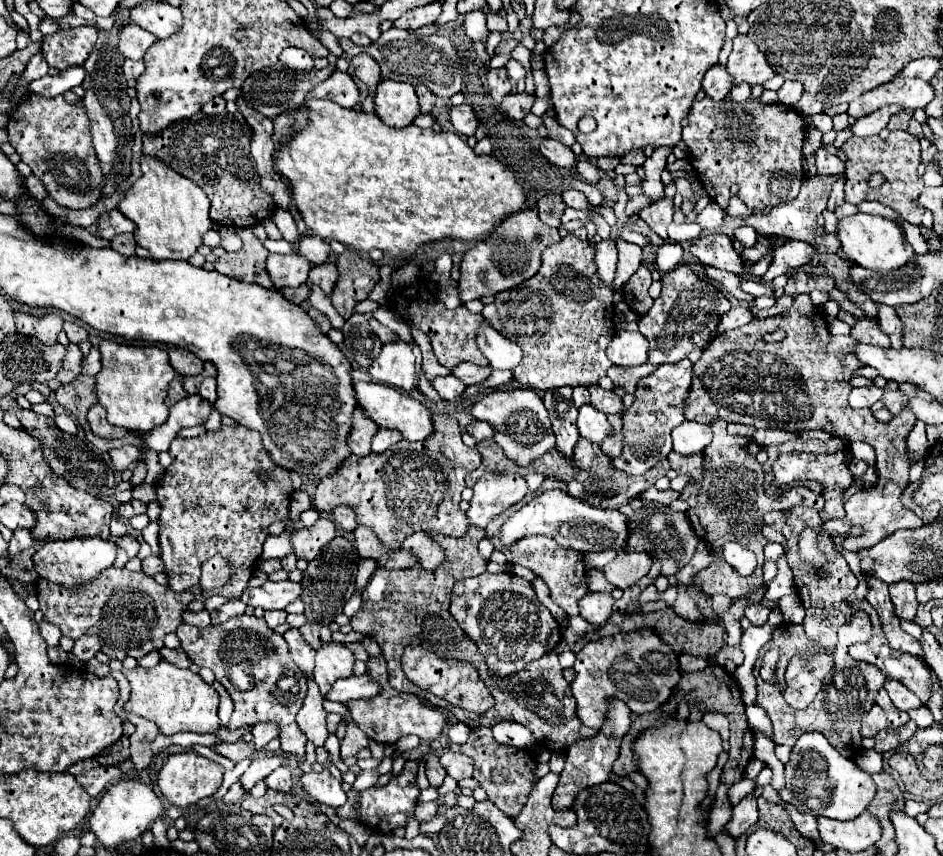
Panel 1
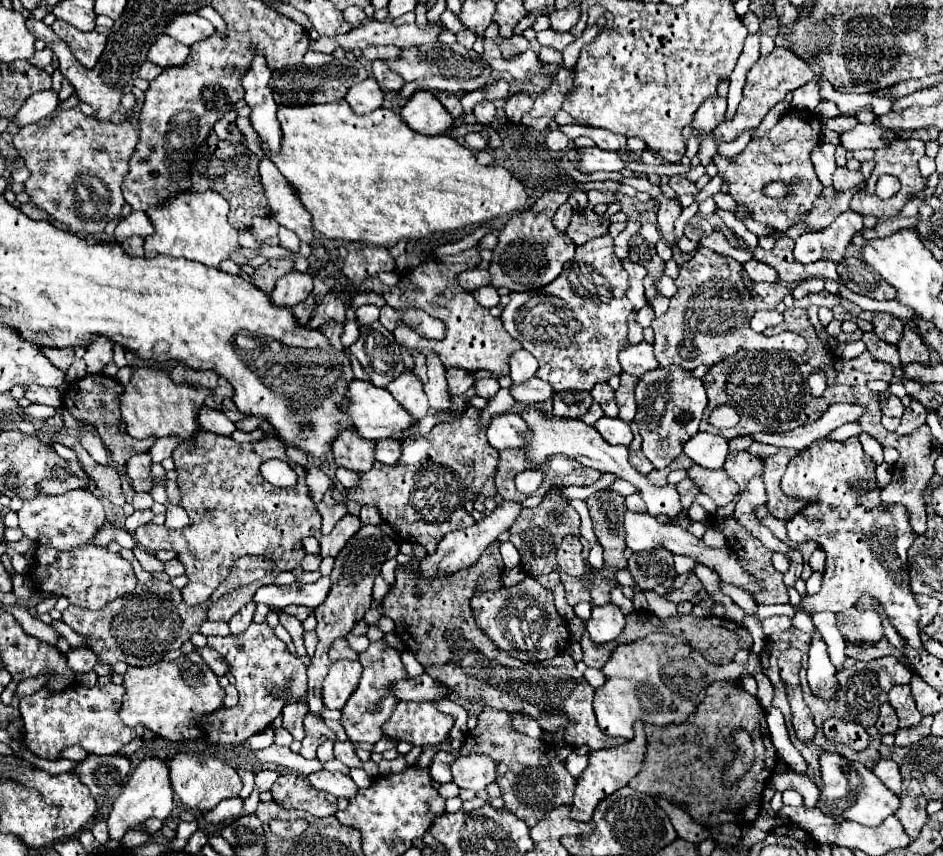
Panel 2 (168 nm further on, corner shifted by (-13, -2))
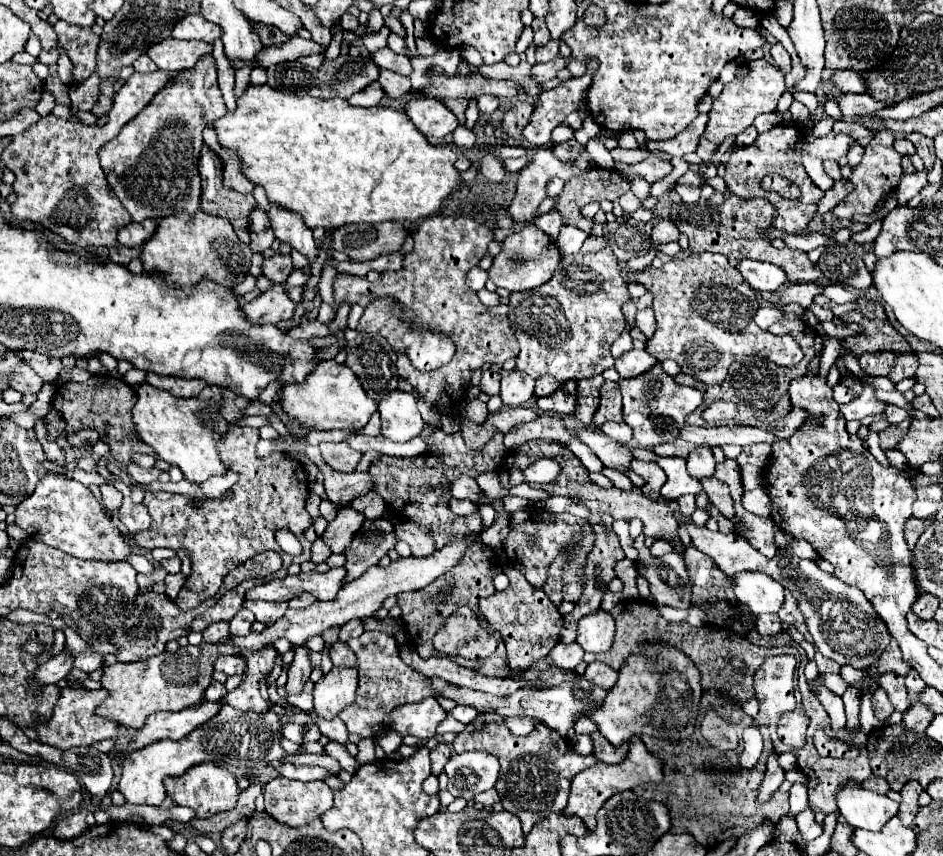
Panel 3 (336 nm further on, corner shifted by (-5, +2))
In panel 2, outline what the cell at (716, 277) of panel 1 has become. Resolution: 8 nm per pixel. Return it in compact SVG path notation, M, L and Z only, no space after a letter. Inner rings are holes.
M754 282L752 284L752 294L756 294L764 304L774 308L786 294L790 294L790 288L786 288L784 282Z

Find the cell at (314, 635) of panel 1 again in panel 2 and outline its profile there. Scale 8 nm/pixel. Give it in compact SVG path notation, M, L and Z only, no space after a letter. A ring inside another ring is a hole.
M346 638L334 640L332 646L330 646L330 650L328 650L328 656L330 656L332 662L342 660L342 658L346 658L346 660L358 660L358 654L348 646L348 640Z

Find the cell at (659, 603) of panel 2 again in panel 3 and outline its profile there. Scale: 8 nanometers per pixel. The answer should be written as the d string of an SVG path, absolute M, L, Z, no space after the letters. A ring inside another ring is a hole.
M658 606L658 612L660 612L660 616L664 616L666 620L674 620L674 622L684 622L684 620L688 618L688 612L686 612L686 610L676 610L676 608Z

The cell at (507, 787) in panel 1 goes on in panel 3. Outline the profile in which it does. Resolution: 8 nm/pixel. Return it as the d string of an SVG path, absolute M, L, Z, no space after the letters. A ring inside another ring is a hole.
M493 712L479 713L476 720L456 736L452 746L457 754L486 751L500 760L502 770L496 782L496 790L502 798L504 810L520 818L524 834L528 834L536 822L548 818L552 812L562 812L568 802L572 778L598 762L594 754L578 754L568 744L568 740L546 726L536 726L526 736L514 736L504 726L504 718Z

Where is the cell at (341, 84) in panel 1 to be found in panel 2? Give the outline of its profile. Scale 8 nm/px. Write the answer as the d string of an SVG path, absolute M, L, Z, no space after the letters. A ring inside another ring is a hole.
M366 78L364 82L358 82L348 90L344 100L356 114L370 114L382 106L384 94L374 78Z

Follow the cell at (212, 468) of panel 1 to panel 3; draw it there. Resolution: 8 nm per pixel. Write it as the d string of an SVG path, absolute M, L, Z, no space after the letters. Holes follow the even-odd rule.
M234 426L230 428L230 434L226 434L217 442L222 462L226 462L230 470L240 474L238 484L232 488L232 500L206 500L206 504L198 508L188 496L174 494L170 500L158 502L156 506L148 504L152 526L134 534L134 542L140 548L184 548L192 554L192 574L186 578L186 584L176 600L178 608L182 610L192 610L206 598L216 596L224 576L238 564L266 550L282 552L274 540L274 532L278 528L290 528L302 542L304 552L300 556L281 554L282 568L275 573L274 578L286 577L290 564L302 564L310 560L312 542L302 536L304 530L312 524L310 514L304 508L308 498L308 480L304 466L282 452L272 452L268 458L256 458L254 452L259 440L260 434L256 428Z

